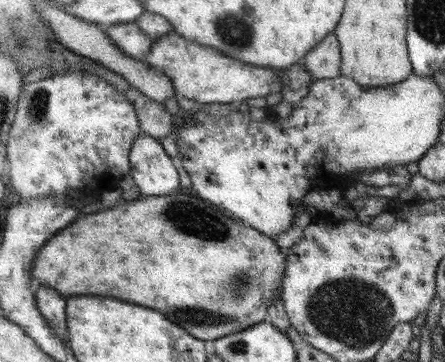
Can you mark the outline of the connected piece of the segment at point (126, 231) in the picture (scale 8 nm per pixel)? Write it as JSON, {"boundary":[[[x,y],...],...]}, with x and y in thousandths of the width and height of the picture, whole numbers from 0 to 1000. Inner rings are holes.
{"boundary":[[[391,530],[270,555],[261,577],[189,594],[189,610],[175,605],[153,622],[99,693],[90,688],[81,702],[76,779],[126,793],[144,820],[229,815],[351,848],[351,859],[387,870],[404,903],[422,903],[431,928],[456,942],[483,942],[555,912],[598,887],[598,854],[636,815],[643,721],[607,652],[539,610],[521,610],[517,594],[508,599],[490,577],[456,550]]]}

